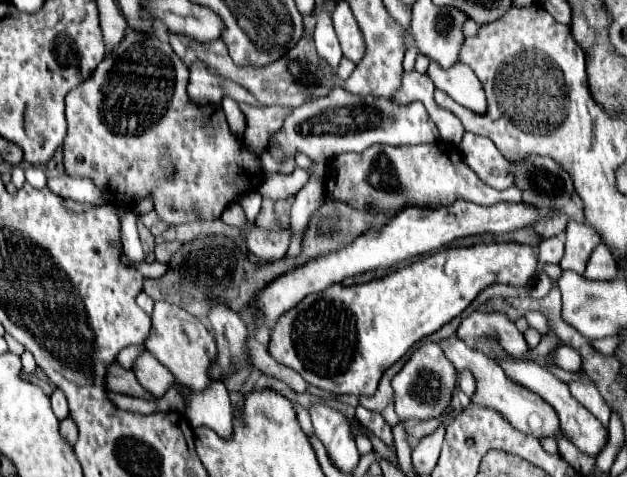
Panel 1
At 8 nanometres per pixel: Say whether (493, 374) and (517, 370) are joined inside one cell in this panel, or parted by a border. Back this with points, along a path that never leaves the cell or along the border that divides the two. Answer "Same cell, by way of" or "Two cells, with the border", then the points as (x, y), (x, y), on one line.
Two cells, with the border (499, 361), (501, 367), (513, 381), (520, 383), (523, 387), (539, 395), (543, 401), (551, 405), (552, 410), (555, 410)

